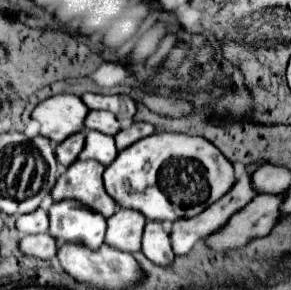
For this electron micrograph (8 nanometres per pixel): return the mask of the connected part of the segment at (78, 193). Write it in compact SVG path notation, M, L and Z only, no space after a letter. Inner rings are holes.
M76 160L56 182L50 196L52 200L80 200L94 212L100 212L104 218L110 218L116 212L114 200L104 192L102 186L104 166L94 160L82 162Z

